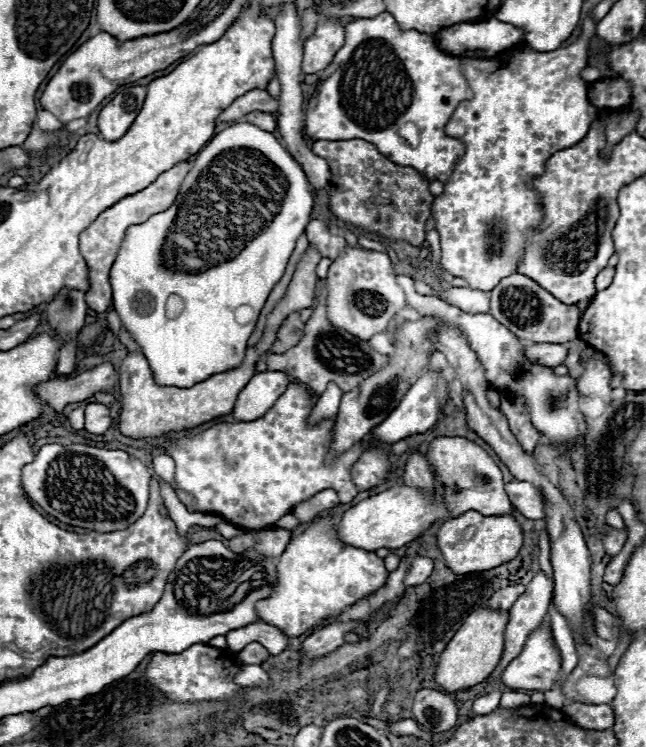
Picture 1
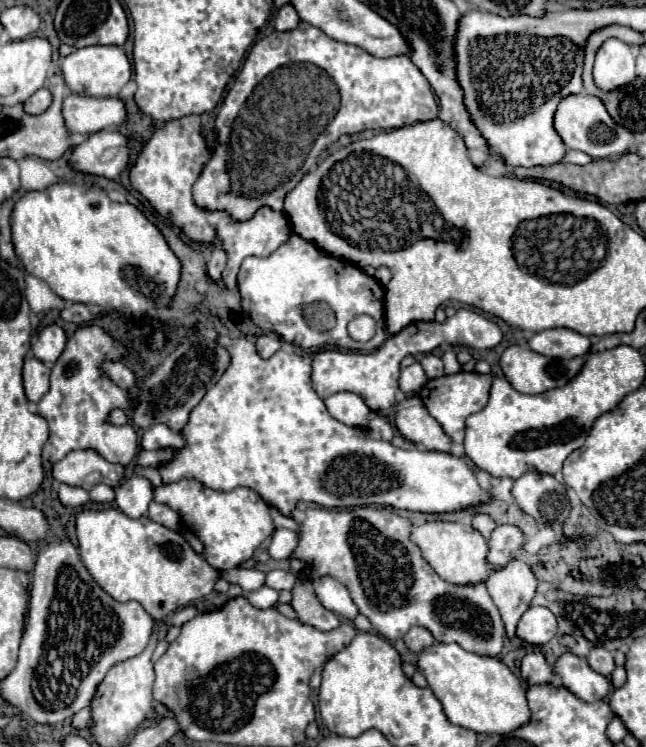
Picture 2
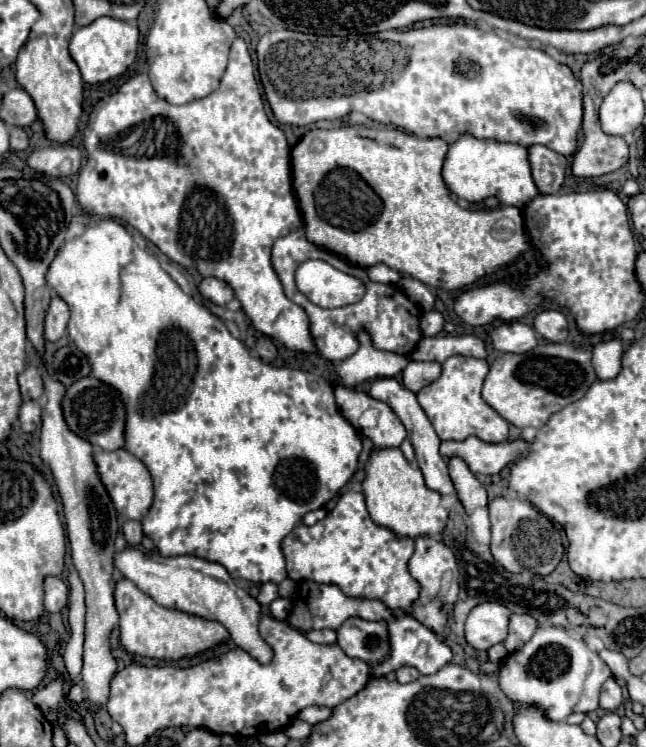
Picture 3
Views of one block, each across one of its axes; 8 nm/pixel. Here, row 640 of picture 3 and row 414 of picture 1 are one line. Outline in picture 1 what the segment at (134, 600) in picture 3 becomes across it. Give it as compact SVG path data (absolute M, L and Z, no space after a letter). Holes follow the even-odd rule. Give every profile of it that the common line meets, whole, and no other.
M252 346L246 350L240 366L212 374L210 378L190 386L160 386L154 380L154 374L142 352L130 352L120 366L120 392L122 392L122 412L120 412L120 432L130 438L146 438L146 436L164 436L176 430L188 430L212 418L230 414L240 390L248 384L248 380L256 374L256 362L260 360L258 348Z

